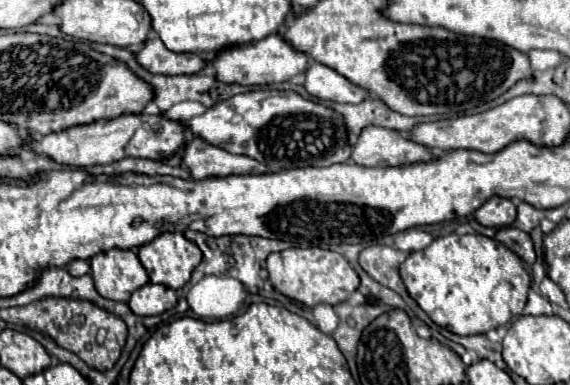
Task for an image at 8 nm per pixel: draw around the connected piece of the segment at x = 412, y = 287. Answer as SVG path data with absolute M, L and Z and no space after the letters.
M482 234L436 238L428 248L410 252L400 266L400 276L408 294L432 322L460 336L484 334L520 316L532 280L524 262L512 250Z

